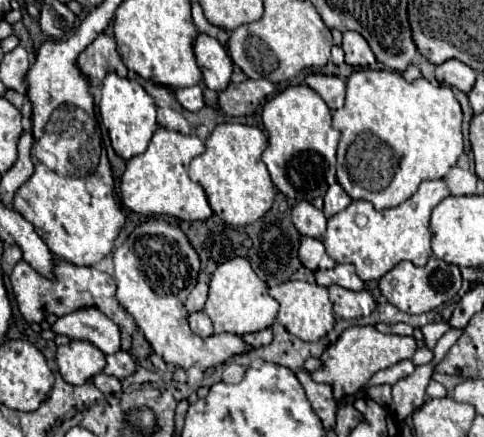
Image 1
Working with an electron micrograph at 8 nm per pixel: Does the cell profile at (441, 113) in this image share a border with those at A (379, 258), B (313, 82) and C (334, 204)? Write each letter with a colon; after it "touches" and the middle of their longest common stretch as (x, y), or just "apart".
A: touches (401, 203)
B: touches (344, 97)
C: touches (344, 190)

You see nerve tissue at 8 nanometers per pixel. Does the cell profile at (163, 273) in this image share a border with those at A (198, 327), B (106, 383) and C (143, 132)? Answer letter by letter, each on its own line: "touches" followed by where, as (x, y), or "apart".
A: touches (194, 332)
B: apart
C: apart

